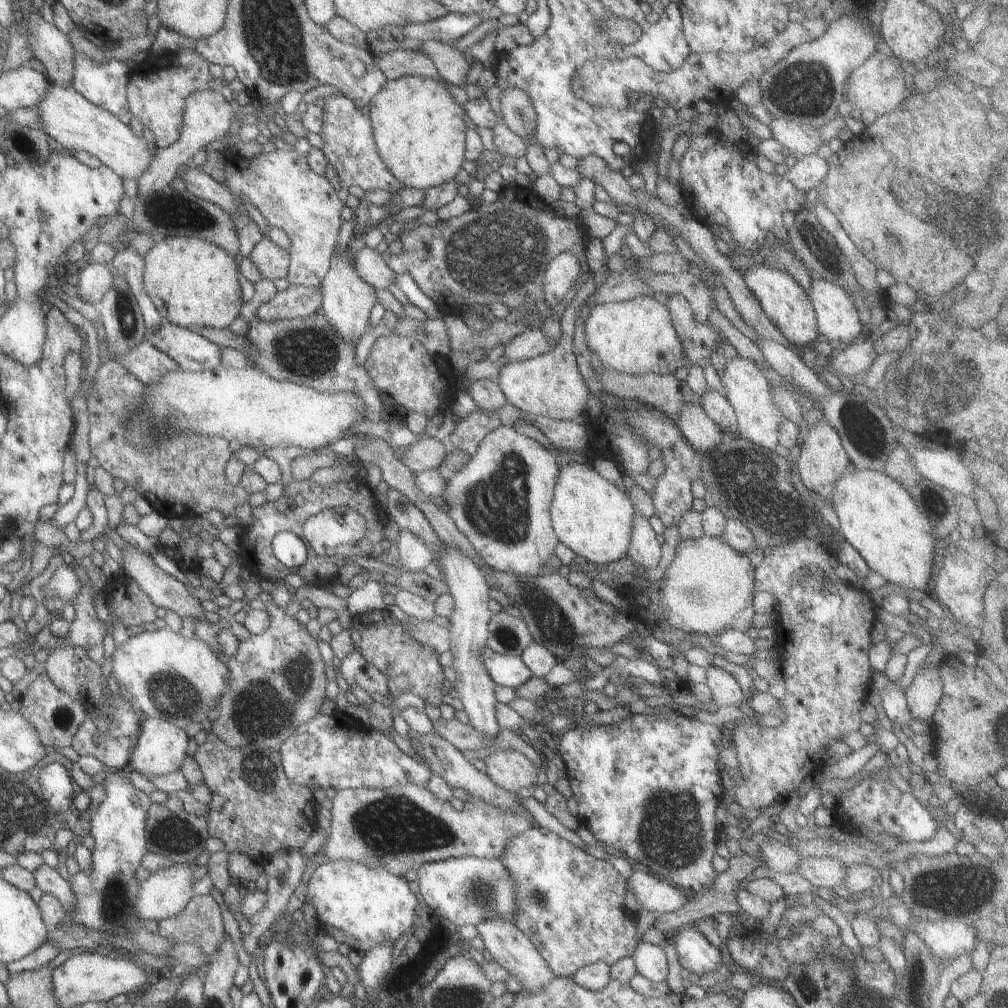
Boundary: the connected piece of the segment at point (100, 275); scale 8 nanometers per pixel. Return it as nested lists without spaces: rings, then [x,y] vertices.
[[[82,264],[77,269],[77,282],[73,285],[75,296],[92,306],[113,286],[113,276],[106,264]]]

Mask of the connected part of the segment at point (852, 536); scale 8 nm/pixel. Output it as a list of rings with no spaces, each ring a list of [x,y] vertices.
[[[851,466],[833,482],[829,504],[837,517],[837,532],[842,541],[847,542],[863,558],[869,571],[879,574],[887,583],[911,589],[917,595],[926,593],[931,575],[938,564],[939,544],[935,542],[937,538],[933,536],[933,526],[905,489],[883,472],[859,470]]]

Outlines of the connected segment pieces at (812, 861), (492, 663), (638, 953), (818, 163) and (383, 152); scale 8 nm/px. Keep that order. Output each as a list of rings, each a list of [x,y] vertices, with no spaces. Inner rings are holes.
[[[801,857],[800,871],[807,878],[810,887],[833,889],[845,878],[845,865],[840,860],[827,857]]]
[[[486,647],[481,650],[481,662],[493,685],[515,689],[532,676],[519,657],[496,654]]]
[[[637,942],[631,962],[635,972],[651,983],[665,981],[667,975],[667,962],[663,951],[663,945],[649,944],[649,942]]]
[[[815,154],[802,155],[797,162],[781,175],[795,189],[807,192],[817,186],[827,174],[827,162]]]
[[[404,75],[396,80],[389,80],[369,100],[364,111],[371,124],[371,140],[373,140],[377,158],[383,162],[387,172],[401,186],[425,191],[427,188],[452,180],[464,163],[463,132],[466,130],[463,122],[464,108],[449,96],[440,78],[431,80],[431,78]]]

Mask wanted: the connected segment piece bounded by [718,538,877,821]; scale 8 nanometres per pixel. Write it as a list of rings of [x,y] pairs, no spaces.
[[[797,538],[792,542],[787,542],[786,544],[779,545],[771,549],[763,549],[762,552],[763,558],[761,559],[759,566],[754,568],[755,572],[753,572],[753,578],[755,578],[755,586],[769,586],[769,588],[771,588],[769,592],[771,592],[773,597],[777,599],[777,604],[773,611],[776,613],[776,619],[773,623],[773,628],[775,631],[773,637],[776,641],[776,645],[772,648],[777,651],[778,654],[777,660],[779,660],[780,663],[781,678],[784,690],[783,696],[777,699],[779,706],[781,706],[781,724],[771,728],[758,724],[749,725],[743,723],[742,721],[731,724],[733,728],[733,741],[729,745],[732,746],[735,751],[737,772],[739,772],[739,776],[741,776],[741,785],[734,786],[731,784],[731,774],[727,772],[727,768],[723,768],[718,773],[721,788],[728,790],[730,794],[733,793],[733,802],[741,807],[747,821],[753,821],[754,816],[757,813],[761,813],[764,807],[770,807],[779,802],[779,800],[783,800],[789,792],[795,792],[795,789],[802,780],[809,779],[810,776],[822,769],[825,766],[823,754],[825,754],[825,750],[831,746],[831,742],[841,740],[845,734],[848,734],[851,731],[856,731],[862,723],[858,716],[859,708],[865,704],[866,693],[872,689],[870,681],[872,669],[870,668],[867,660],[867,648],[869,648],[869,644],[872,644],[869,641],[869,632],[871,632],[873,625],[877,623],[875,619],[877,608],[868,597],[867,592],[863,589],[857,588],[855,583],[849,584],[848,582],[842,582],[834,575],[833,569],[829,565],[829,560],[832,558],[829,556],[829,552],[827,552],[826,548],[822,546],[822,544],[813,542],[811,538]]]

